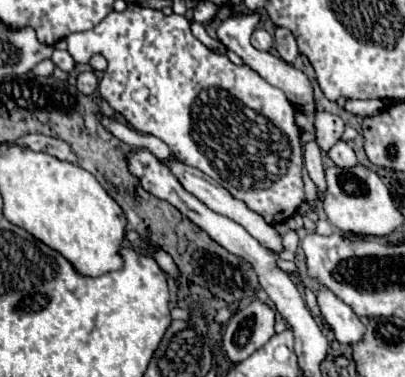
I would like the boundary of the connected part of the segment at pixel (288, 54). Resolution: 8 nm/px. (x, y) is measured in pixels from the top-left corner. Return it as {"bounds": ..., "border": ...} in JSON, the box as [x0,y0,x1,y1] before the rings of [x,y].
{"bounds":[275,27,299,63],"border":[[[277,27],[277,31],[275,31],[275,47],[277,47],[281,59],[287,61],[287,63],[293,63],[295,57],[299,55],[295,37],[293,37],[293,33],[291,33],[289,29],[285,29],[285,27]]]}

